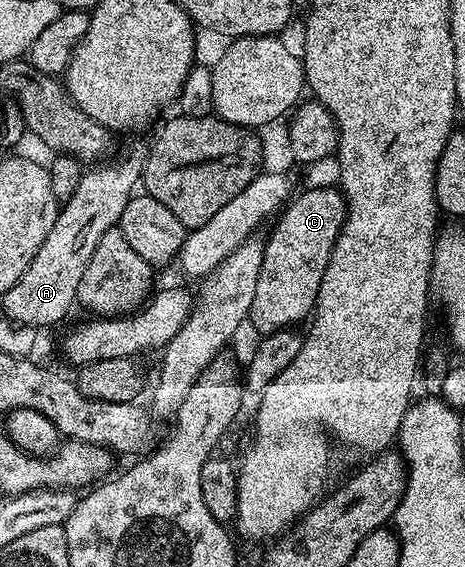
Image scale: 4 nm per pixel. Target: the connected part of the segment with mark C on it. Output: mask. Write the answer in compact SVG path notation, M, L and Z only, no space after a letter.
M336 186L333 187L313 187L302 195L294 194L276 216L269 239L264 240L263 265L259 269L259 281L255 284L255 301L251 301L249 310L251 323L261 333L292 328L300 319L308 320L317 306L317 294L323 281L323 273L327 269L327 261L331 261L335 241L339 237L341 226L345 224L345 196Z

